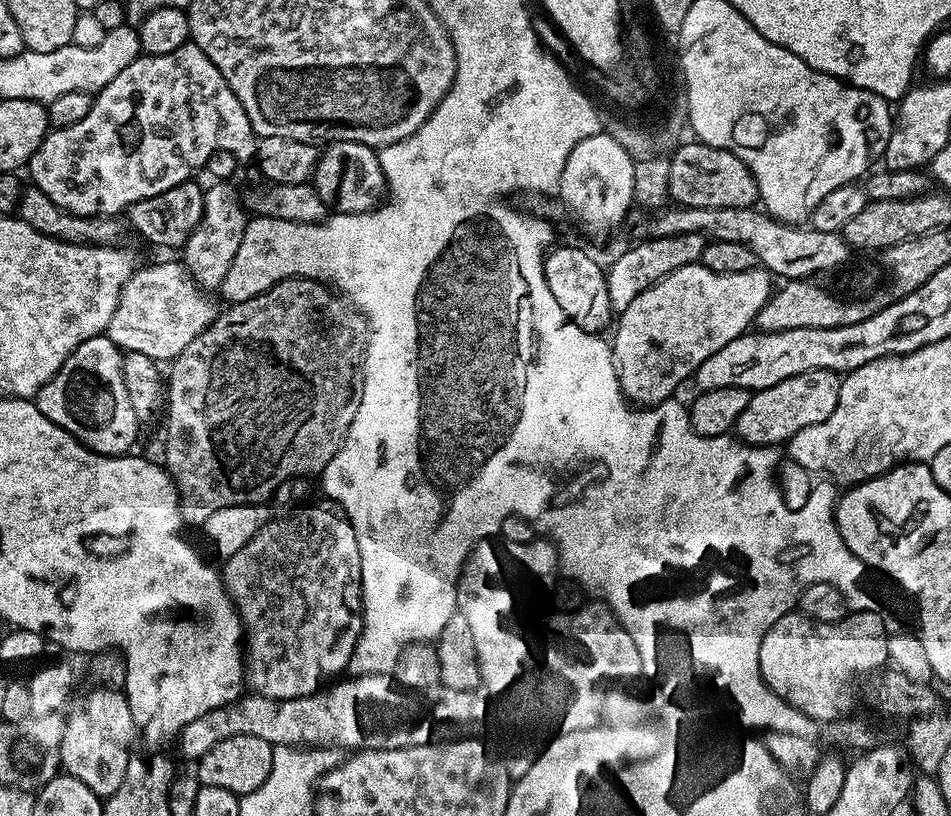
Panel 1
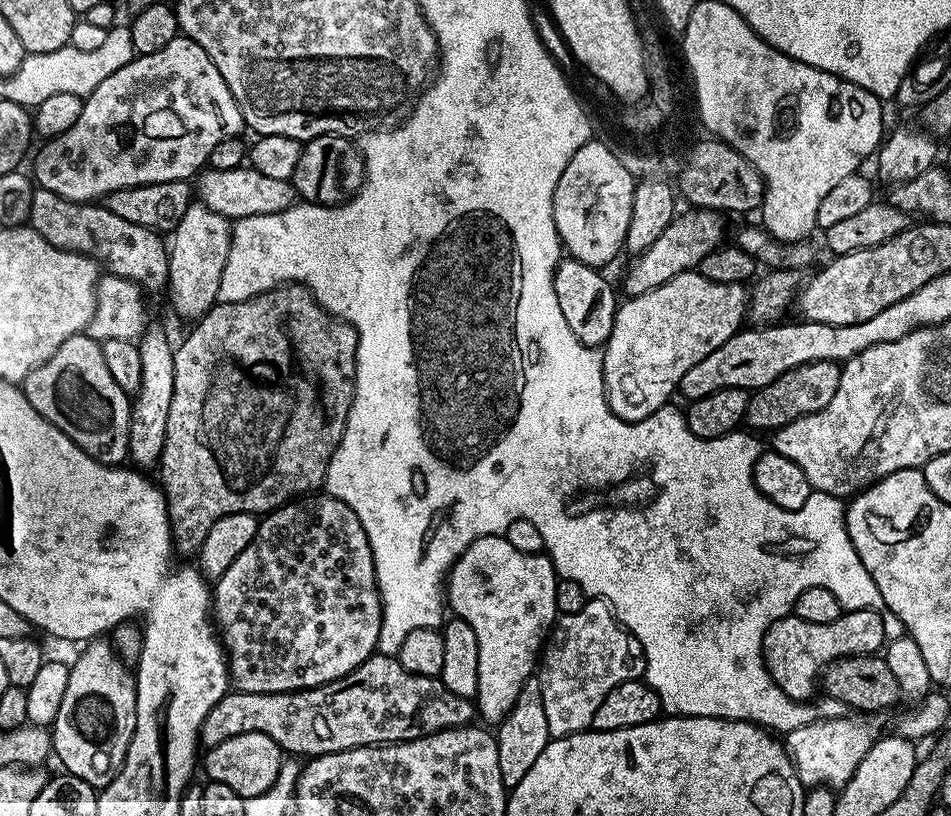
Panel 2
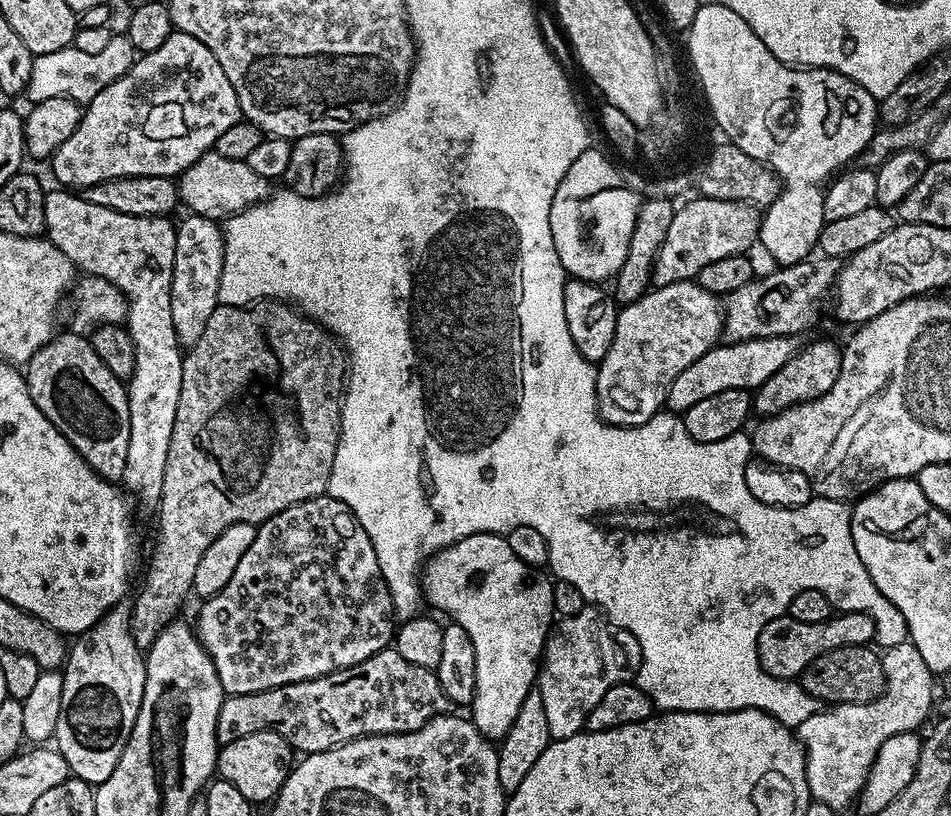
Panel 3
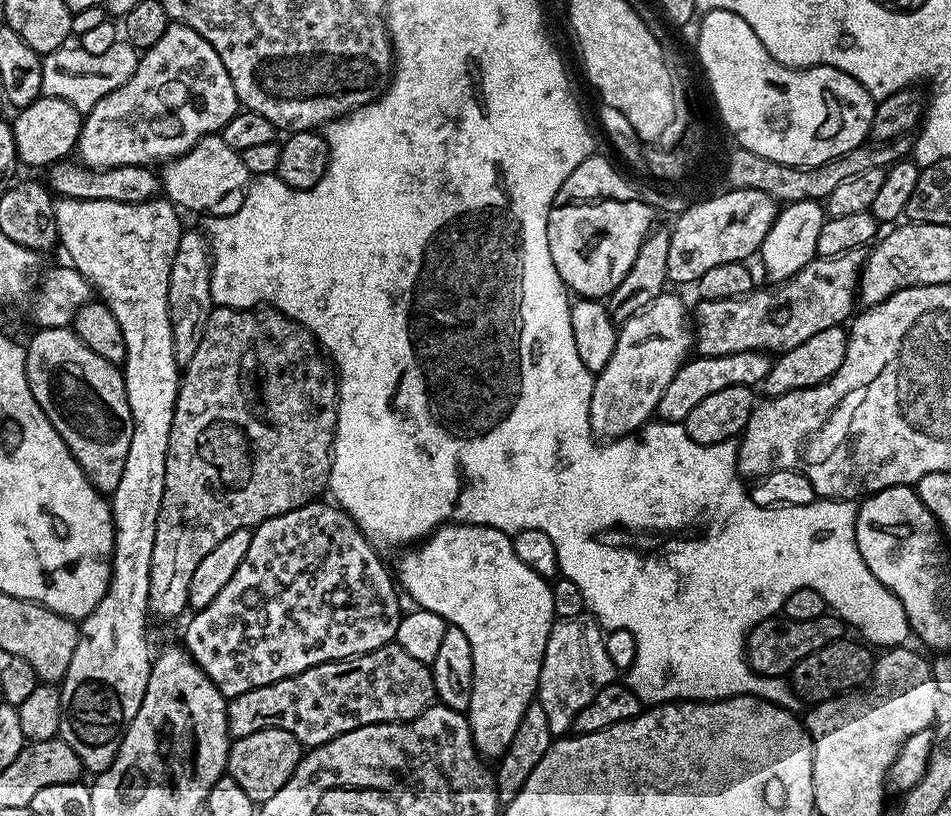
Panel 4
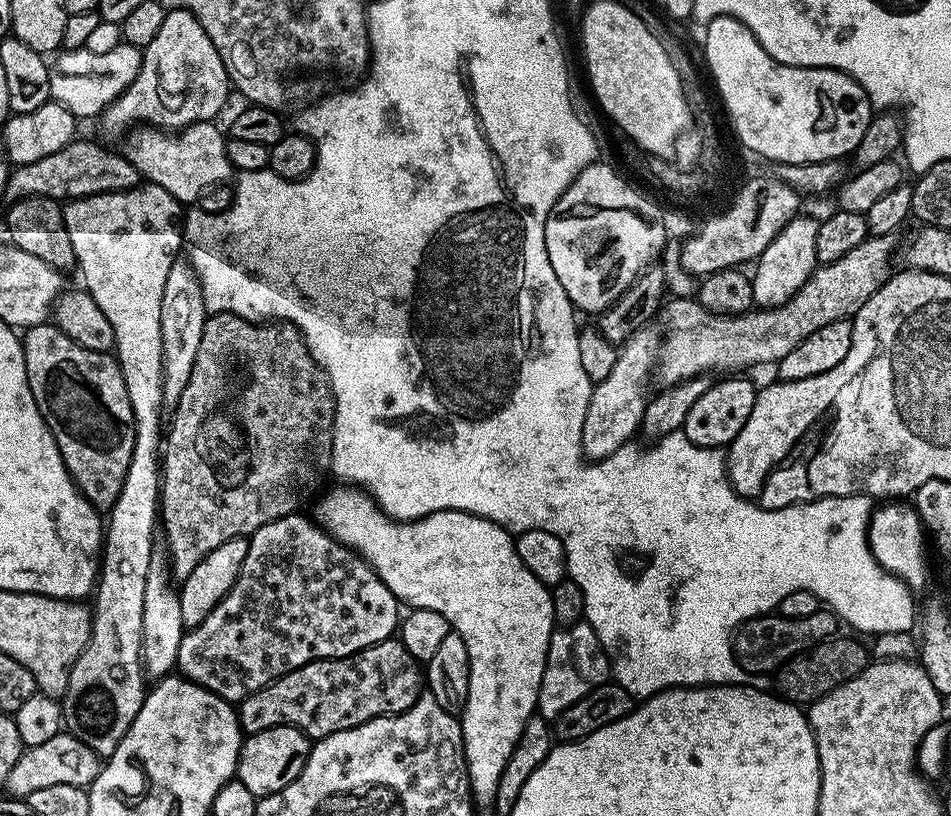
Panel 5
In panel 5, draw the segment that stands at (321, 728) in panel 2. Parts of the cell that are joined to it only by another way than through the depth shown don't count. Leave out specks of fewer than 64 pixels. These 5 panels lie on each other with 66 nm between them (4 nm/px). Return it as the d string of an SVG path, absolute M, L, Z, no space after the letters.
M389 638L355 652L353 656L343 656L337 660L311 660L306 666L287 672L285 676L280 676L262 690L250 694L238 704L240 730L241 733L251 734L270 730L279 724L293 724L313 741L317 741L323 736L329 736L338 730L350 730L379 716L393 716L404 712L414 706L421 691L421 665L408 653L406 646L398 638Z

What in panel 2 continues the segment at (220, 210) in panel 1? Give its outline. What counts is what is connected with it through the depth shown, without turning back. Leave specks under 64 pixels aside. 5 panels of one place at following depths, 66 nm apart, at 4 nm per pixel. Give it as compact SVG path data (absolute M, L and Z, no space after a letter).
M193 202L182 216L182 222L170 233L166 284L169 289L172 287L172 304L177 314L187 322L205 316L218 301L222 270L226 270L226 258L230 254L232 225L228 217L210 210L205 204Z

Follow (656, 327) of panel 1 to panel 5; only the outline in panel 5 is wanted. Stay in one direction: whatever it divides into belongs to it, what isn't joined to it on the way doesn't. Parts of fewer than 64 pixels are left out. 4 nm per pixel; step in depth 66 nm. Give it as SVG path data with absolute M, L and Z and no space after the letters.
M645 326L639 328L629 340L619 345L614 368L606 378L594 384L592 393L590 394L590 402L586 406L586 422L582 422L582 450L584 451L584 459L589 462L610 458L610 454L614 454L623 444L629 443L635 437L632 436L635 432L639 433L641 431L640 423L650 399L648 383L650 385L653 383L654 369L660 354L662 341L662 332L652 327Z

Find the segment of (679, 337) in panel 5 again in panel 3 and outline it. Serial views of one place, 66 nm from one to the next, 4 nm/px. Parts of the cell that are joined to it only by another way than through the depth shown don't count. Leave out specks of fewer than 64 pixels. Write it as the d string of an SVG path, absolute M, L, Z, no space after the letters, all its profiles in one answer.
M826 255L814 256L798 263L777 267L776 271L755 277L746 286L729 292L724 298L725 343L737 344L758 338L797 337L814 325L821 312L826 294L833 291L841 261Z

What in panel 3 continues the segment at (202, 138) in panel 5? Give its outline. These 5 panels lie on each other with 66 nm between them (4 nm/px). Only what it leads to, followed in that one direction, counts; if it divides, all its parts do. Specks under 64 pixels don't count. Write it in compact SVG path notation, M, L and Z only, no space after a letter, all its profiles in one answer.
M216 151L208 152L194 162L178 177L180 204L188 207L189 213L205 216L220 222L225 218L244 212L250 206L267 200L270 195L270 181L250 170L247 160L226 158Z

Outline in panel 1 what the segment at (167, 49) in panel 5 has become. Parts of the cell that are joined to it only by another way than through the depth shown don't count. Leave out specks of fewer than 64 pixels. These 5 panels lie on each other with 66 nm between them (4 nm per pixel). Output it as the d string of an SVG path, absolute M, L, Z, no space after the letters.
M191 42L183 44L181 48L174 50L174 54L158 54L157 56L140 54L137 57L137 60L134 58L128 60L126 70L122 70L122 74L118 74L118 78L114 78L114 82L110 82L105 88L95 93L90 106L90 114L86 114L86 118L82 118L82 122L74 122L74 126L65 128L52 128L27 162L26 172L32 175L31 183L35 188L42 190L42 194L46 194L46 198L50 198L50 202L54 202L54 206L62 206L62 210L66 210L70 214L116 218L134 202L142 202L142 198L154 198L154 194L162 194L182 182L193 179L197 175L195 172L199 168L201 171L207 165L210 154L214 154L218 150L230 150L230 154L234 154L234 158L238 162L251 161L256 155L258 137L250 126L250 118L246 118L246 110L242 110L234 90L230 90L226 78L222 78L222 74L218 70L218 66L214 66L214 62L210 62L210 58L206 58L206 54L202 54L202 50L197 44Z

